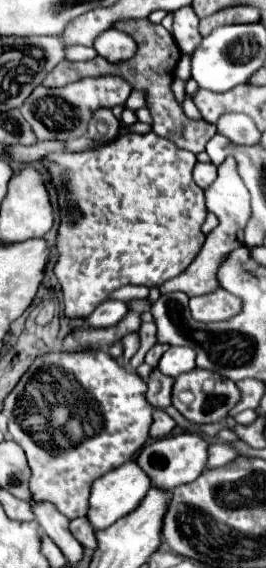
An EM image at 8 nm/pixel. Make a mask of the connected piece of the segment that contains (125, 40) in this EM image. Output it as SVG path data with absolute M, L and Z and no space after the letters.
M109 28L103 34L99 34L93 46L98 55L110 61L111 64L125 62L133 58L137 52L135 40L117 28Z

